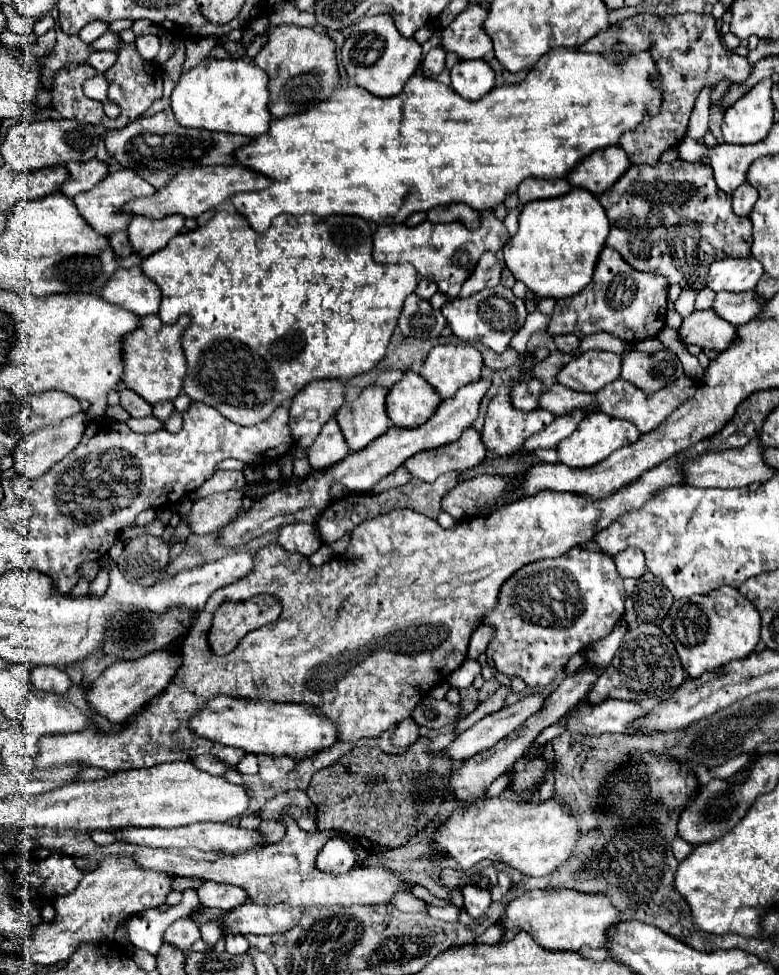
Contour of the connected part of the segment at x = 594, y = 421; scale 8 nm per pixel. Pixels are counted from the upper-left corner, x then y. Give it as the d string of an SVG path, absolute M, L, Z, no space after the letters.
M593 412L581 420L579 428L569 438L565 438L557 444L559 460L571 468L591 468L591 466L603 462L605 458L609 458L615 450L637 442L639 436L641 436L641 432L631 422L607 416L603 412Z

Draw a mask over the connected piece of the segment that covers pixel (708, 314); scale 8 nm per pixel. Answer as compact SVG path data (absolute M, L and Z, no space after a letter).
M713 310L693 312L683 320L679 328L681 340L685 344L695 344L703 350L723 352L737 340L737 328L717 316Z

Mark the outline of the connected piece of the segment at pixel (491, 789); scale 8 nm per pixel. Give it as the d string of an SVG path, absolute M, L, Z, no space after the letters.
M502 774L499 776L486 790L483 800L496 798L501 796L501 793L505 790L508 785L509 777L508 774Z

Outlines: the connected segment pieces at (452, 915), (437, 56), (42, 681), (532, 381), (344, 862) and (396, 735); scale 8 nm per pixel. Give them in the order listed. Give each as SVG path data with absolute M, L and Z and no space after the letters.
M447 904L445 908L437 908L437 906L429 906L427 912L433 916L433 918L439 918L439 920L447 920L447 922L459 922L459 908L455 904Z
M441 46L439 48L431 48L429 54L423 60L423 68L425 68L423 76L437 76L437 74L441 74L445 70L445 54L447 52Z
M41 666L31 670L31 678L37 690L43 692L53 692L53 694L63 694L71 686L69 676L63 670L57 670L55 666Z
M527 378L513 388L511 402L513 402L515 408L521 408L521 410L529 412L529 410L539 408L541 392L543 392L543 382L537 380L537 378Z
M331 838L317 856L317 868L331 874L347 874L355 864L351 846L341 838Z
M409 718L401 720L401 722L395 726L393 734L391 734L393 746L401 746L401 748L407 748L407 746L415 744L417 738L419 738L419 726L417 726L415 722L409 722Z

